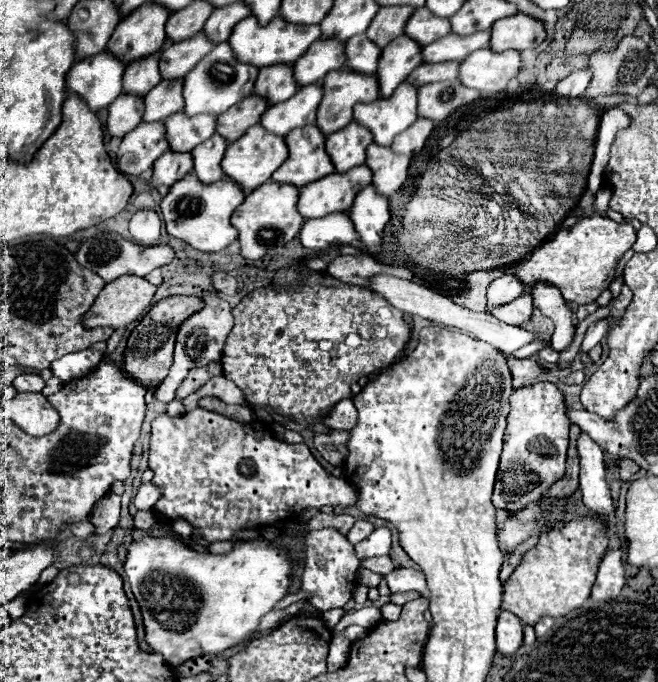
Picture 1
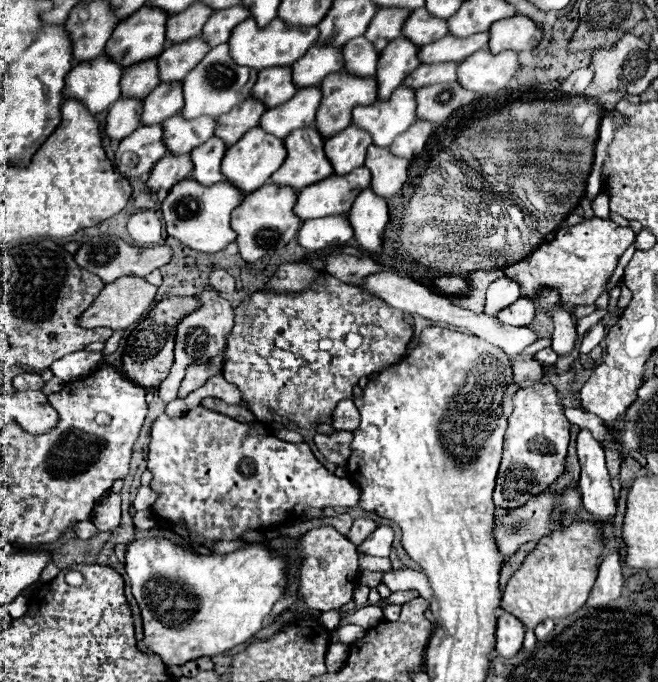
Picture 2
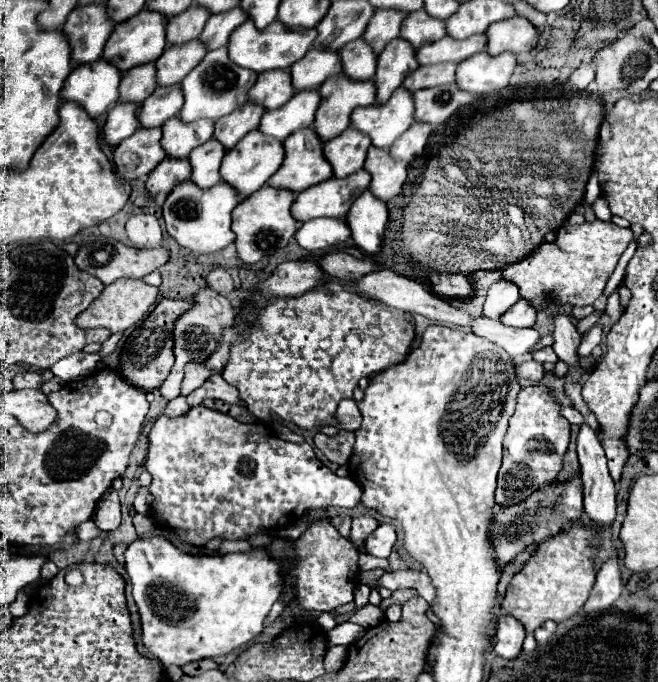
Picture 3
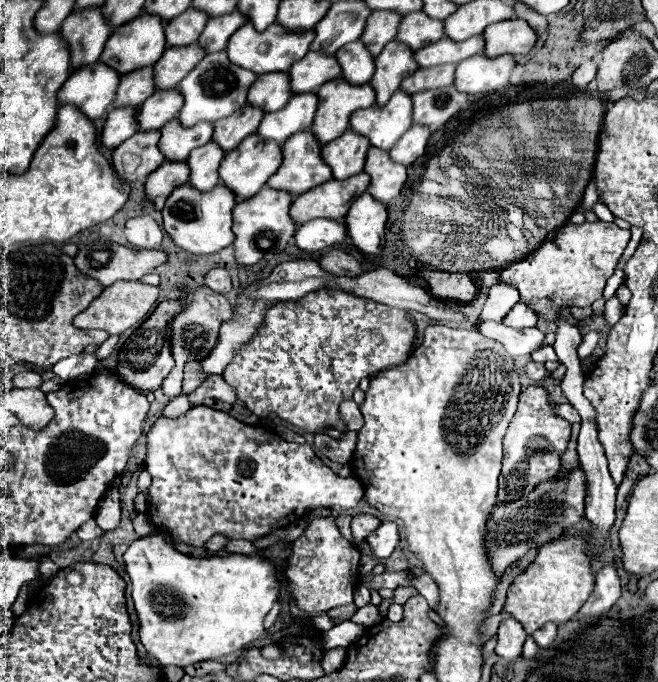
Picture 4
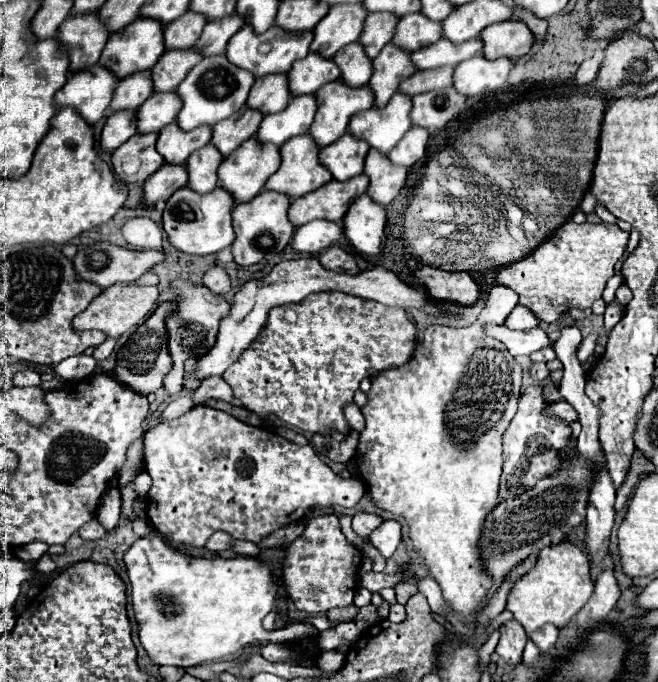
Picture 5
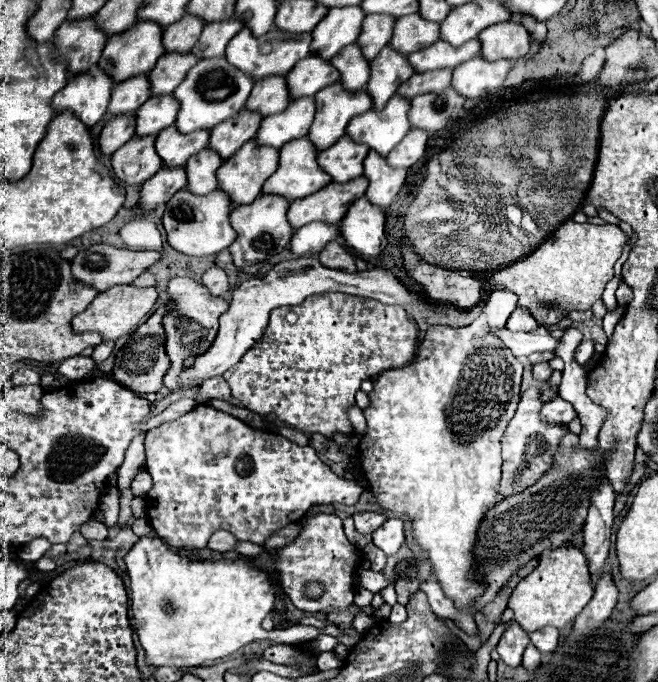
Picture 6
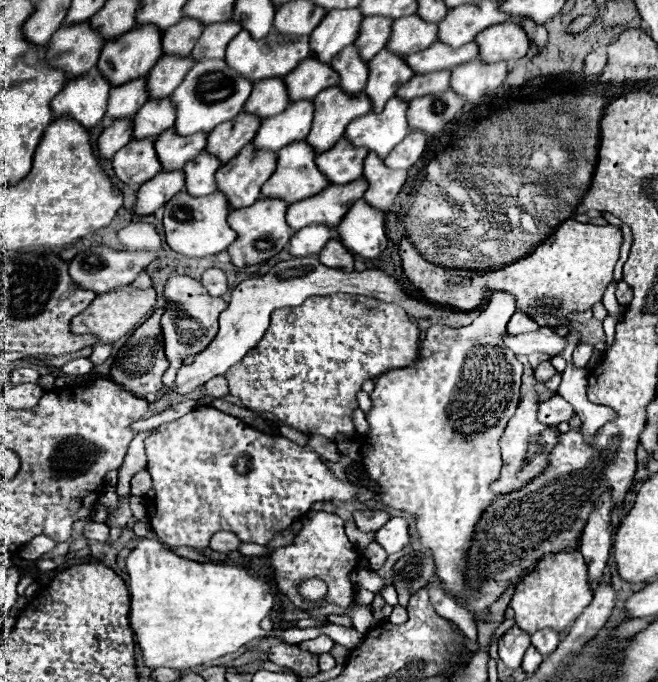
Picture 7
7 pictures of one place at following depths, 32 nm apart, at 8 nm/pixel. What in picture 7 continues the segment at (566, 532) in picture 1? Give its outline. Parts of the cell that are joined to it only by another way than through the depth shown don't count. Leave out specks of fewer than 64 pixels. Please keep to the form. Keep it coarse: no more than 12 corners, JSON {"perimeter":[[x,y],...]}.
{"perimeter":[[578,550],[542,558],[514,590],[516,624],[564,632],[592,602]]}

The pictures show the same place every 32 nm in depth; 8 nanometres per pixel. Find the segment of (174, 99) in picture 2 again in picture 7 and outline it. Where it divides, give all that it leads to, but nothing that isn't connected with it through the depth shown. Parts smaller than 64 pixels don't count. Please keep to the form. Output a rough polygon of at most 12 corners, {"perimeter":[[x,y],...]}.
{"perimeter":[[170,98],[146,102],[134,138],[156,138],[174,126]]}

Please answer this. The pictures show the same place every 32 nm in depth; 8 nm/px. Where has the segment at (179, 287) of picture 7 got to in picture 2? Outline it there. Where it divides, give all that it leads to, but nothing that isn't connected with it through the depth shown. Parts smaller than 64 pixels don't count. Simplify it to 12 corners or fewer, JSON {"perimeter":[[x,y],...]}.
{"perimeter":[[216,290],[176,326],[176,360],[158,396],[178,396],[186,366],[224,348],[234,310]]}

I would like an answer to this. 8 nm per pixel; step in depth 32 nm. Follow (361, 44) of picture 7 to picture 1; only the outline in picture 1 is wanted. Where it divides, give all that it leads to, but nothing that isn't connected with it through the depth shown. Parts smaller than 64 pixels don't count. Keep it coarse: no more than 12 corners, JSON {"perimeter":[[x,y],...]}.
{"perimeter":[[378,10],[366,36],[380,48],[402,36],[414,10]]}

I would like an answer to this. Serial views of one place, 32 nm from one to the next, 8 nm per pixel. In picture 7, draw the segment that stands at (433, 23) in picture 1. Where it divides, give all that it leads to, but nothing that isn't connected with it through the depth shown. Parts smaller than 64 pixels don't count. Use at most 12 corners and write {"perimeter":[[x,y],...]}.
{"perimeter":[[420,18],[392,22],[386,50],[408,56],[432,46],[438,26]]}

